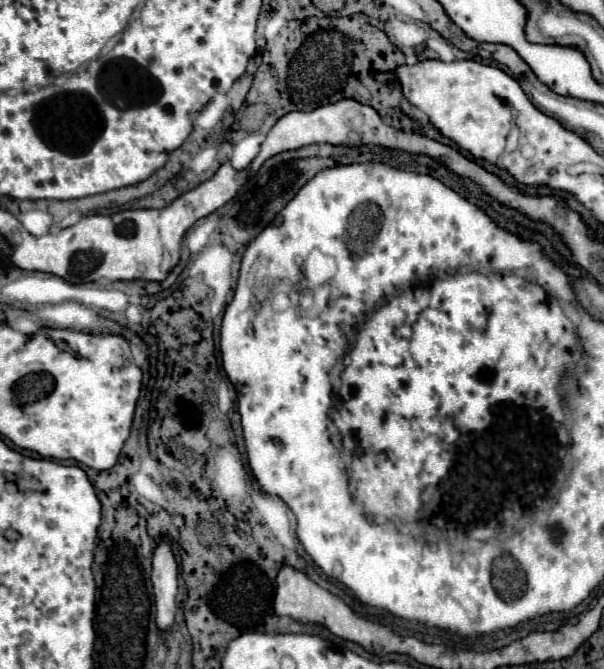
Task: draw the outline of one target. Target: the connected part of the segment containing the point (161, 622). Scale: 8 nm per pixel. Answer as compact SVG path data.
M162 541L154 551L152 585L156 597L156 627L164 635L174 625L176 591L178 591L178 565L168 541Z

